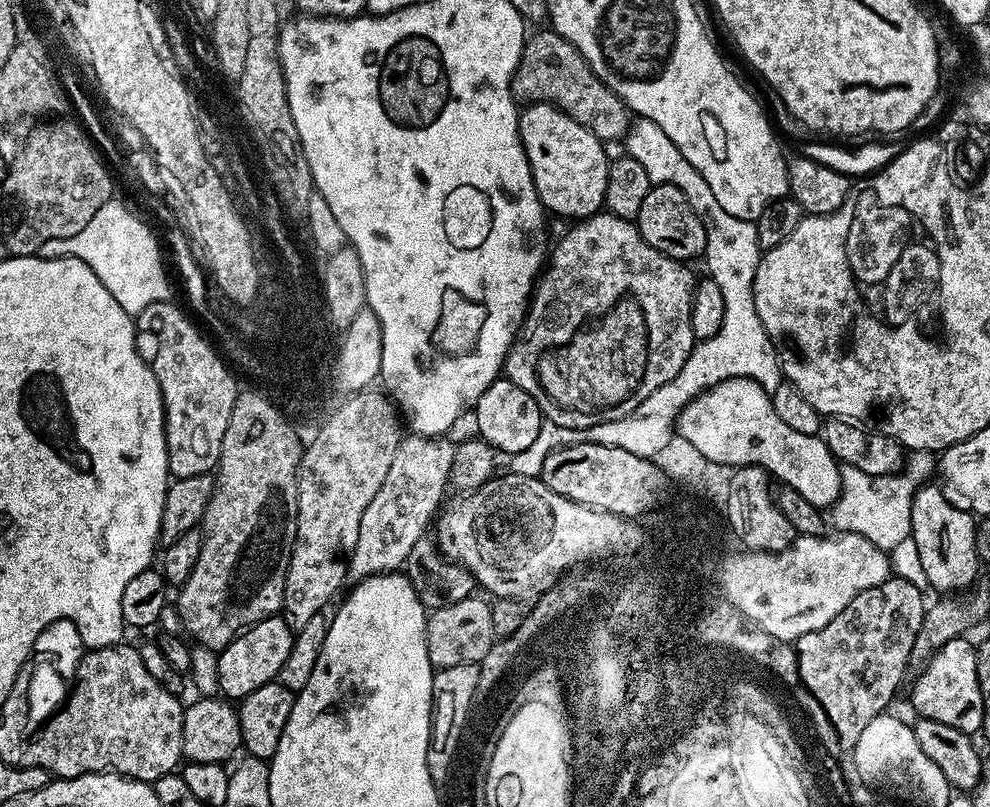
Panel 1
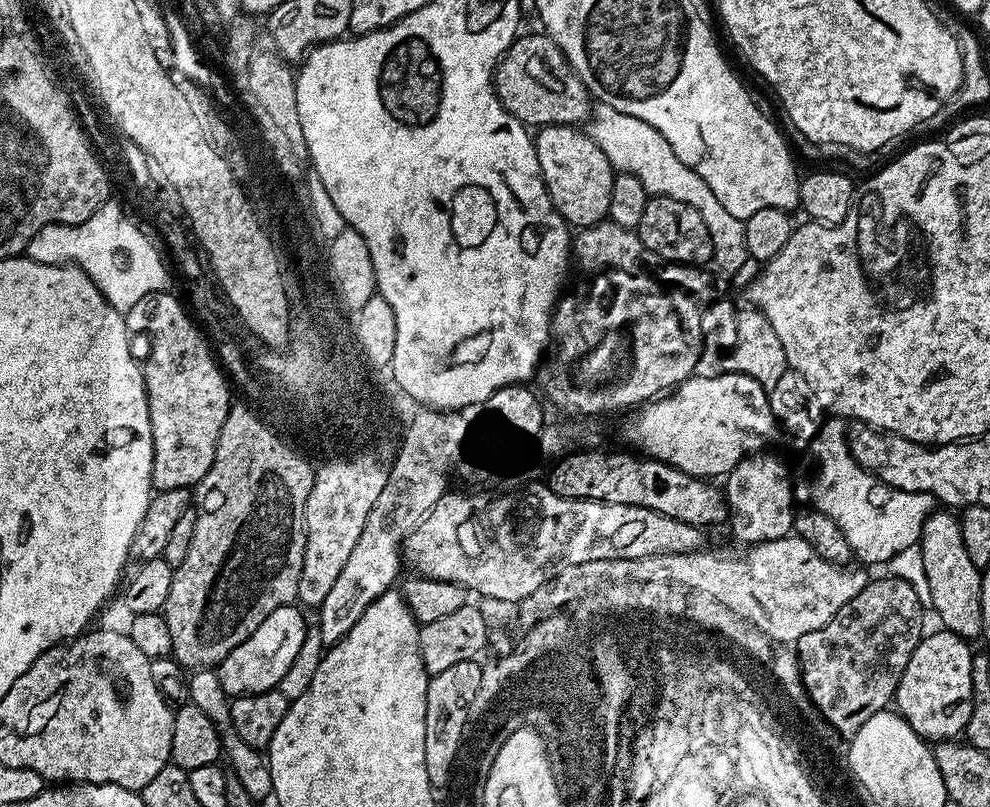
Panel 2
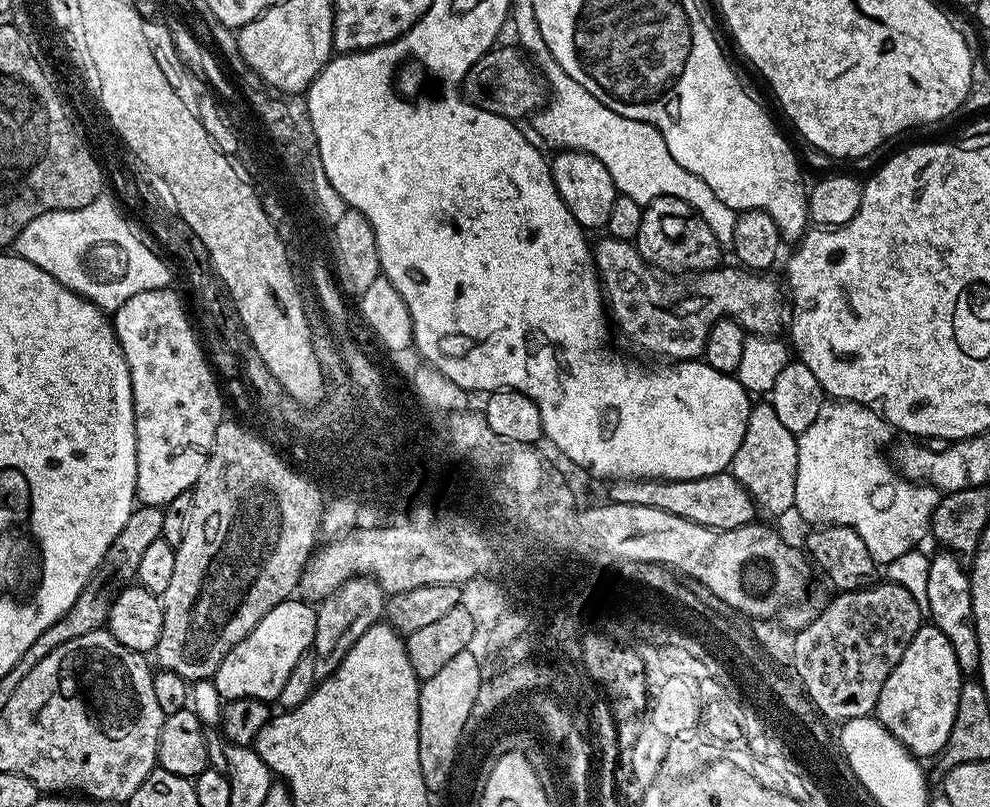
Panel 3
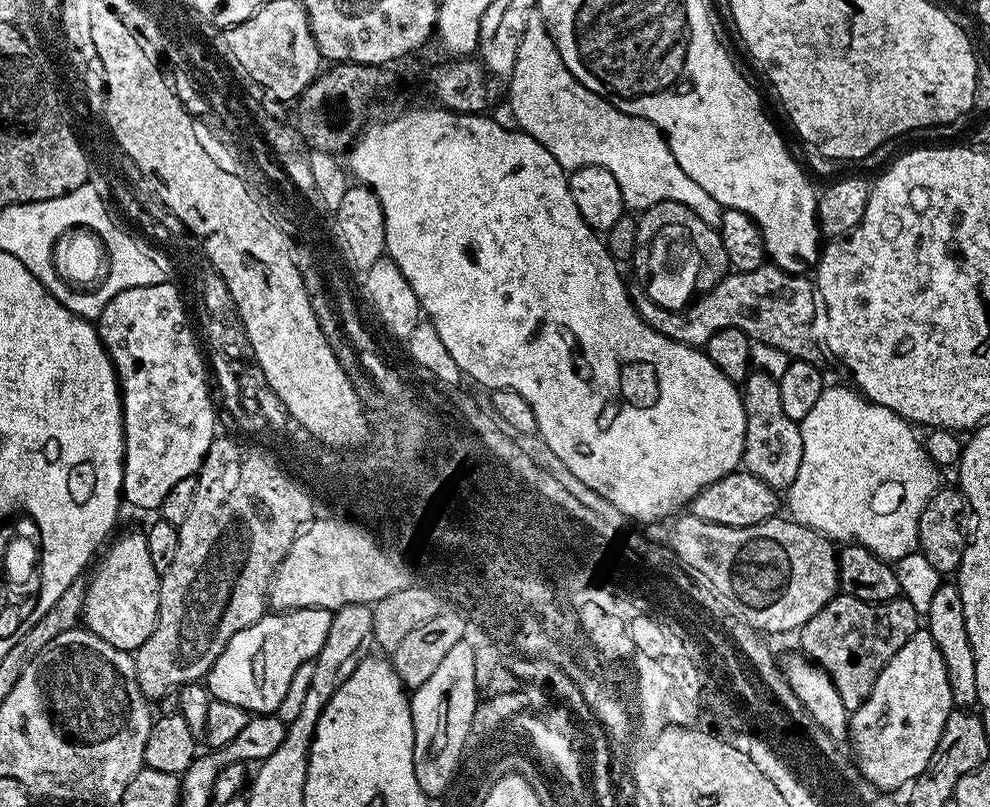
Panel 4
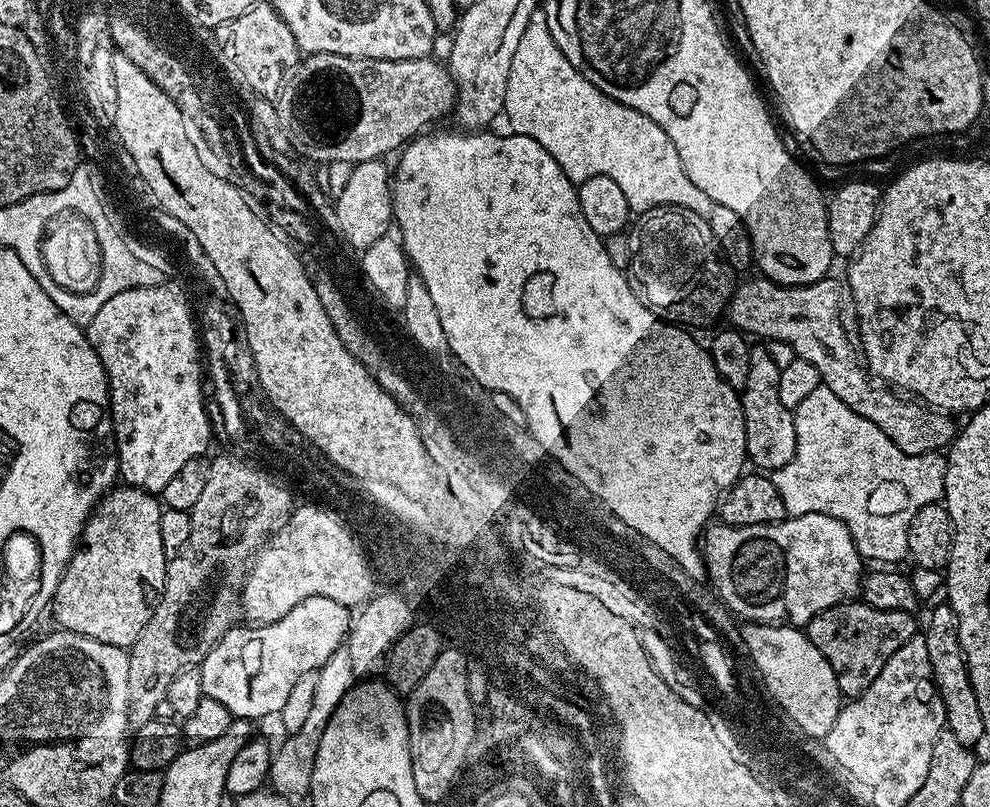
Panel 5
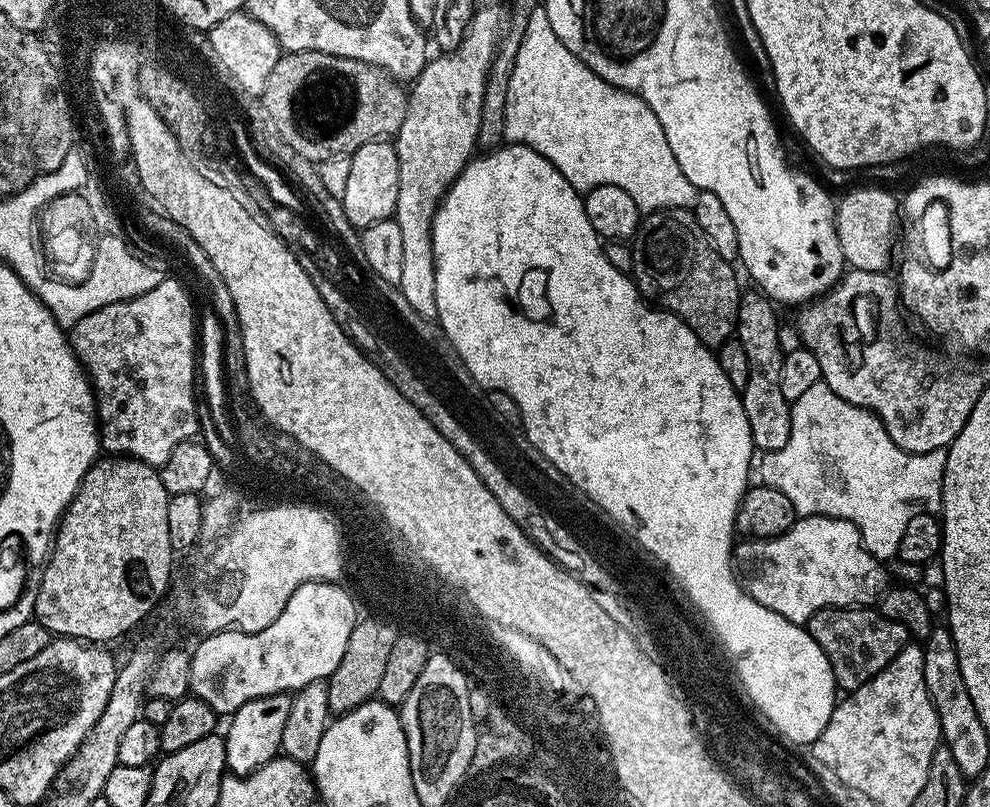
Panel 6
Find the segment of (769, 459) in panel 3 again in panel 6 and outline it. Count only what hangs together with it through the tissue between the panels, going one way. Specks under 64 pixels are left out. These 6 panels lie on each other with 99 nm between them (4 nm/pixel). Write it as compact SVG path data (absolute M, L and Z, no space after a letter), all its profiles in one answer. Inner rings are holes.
M759 290L751 291L745 291L740 297L735 339L740 341L742 350L746 350L746 358L750 362L750 378L746 378L742 399L746 418L750 422L752 446L766 453L782 450L782 446L790 442L792 410L790 401L782 398L782 362L785 354L778 342L782 321L776 317L777 309L773 301Z

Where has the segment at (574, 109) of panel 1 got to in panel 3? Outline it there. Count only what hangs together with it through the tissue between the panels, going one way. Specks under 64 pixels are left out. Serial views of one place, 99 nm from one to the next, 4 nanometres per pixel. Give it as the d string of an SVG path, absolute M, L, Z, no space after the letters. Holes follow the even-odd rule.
M493 47L492 51L487 52L466 74L462 85L463 95L472 104L480 108L490 110L494 114L504 116L513 122L523 121L523 116L531 117L533 114L541 111L546 103L546 81L540 75L535 63L519 47L512 48Z

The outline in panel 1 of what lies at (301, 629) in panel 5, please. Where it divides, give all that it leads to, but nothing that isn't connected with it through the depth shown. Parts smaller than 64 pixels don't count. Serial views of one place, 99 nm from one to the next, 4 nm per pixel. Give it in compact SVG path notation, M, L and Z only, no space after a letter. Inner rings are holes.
M277 614L258 622L253 628L247 628L241 636L236 636L217 655L218 682L220 692L229 701L239 702L258 686L273 683L282 670L282 662L290 655L290 646L294 630L283 615Z

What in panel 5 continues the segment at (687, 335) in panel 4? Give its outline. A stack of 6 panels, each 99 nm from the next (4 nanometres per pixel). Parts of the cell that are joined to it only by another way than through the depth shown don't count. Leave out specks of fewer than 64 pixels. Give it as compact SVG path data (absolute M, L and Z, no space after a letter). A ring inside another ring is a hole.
M767 278L759 279L748 280L741 288L739 285L733 291L726 309L727 319L732 319L729 320L731 327L739 328L741 332L752 338L761 336L761 341L764 342L769 340L786 342L786 346L790 346L796 351L799 359L810 362L814 366L814 370L818 370L823 387L834 390L836 397L842 402L846 402L846 406L850 406L850 410L854 410L854 414L874 422L874 426L878 426L878 430L882 430L882 434L886 434L886 438L890 438L890 442L894 442L894 446L898 446L898 450L911 456L921 456L927 452L940 452L951 445L958 435L957 425L952 425L953 417L951 415L935 408L929 408L915 399L901 398L891 387L877 382L866 371L857 349L854 344L854 349L852 349L852 344L848 341L843 326L840 325L841 281L839 284L838 281L832 280L833 278L825 278L813 284L776 284Z

